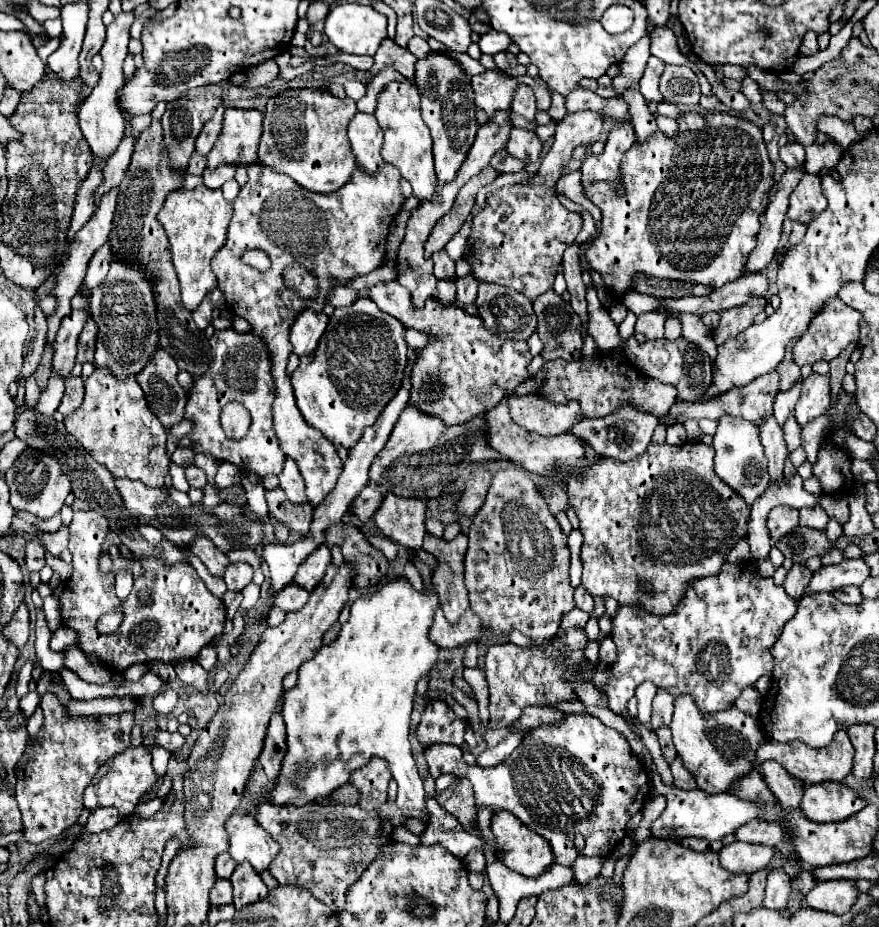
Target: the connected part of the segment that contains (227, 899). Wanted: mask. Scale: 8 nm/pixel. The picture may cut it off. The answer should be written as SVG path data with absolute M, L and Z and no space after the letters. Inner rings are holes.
M216 880L214 888L210 890L210 904L212 904L212 906L232 904L232 888L230 888L230 880Z

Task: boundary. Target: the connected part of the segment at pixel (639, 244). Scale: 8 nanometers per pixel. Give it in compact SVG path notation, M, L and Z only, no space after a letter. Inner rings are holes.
M708 112L704 120L706 126L696 132L676 132L674 136L654 132L646 142L636 142L620 162L618 182L626 188L624 196L618 196L616 182L590 182L584 188L584 196L602 212L602 232L584 256L616 300L632 290L636 274L720 288L738 278L746 256L756 248L758 216L766 210L768 192L774 186L774 166L762 140L762 128L728 112Z

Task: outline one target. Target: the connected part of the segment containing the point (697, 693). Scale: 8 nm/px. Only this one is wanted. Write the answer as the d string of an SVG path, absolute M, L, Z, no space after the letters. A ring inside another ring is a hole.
M722 564L720 572L700 580L690 580L682 600L676 604L670 614L652 614L636 604L618 604L618 610L612 614L612 632L610 638L616 644L618 658L610 666L612 676L606 686L598 690L608 698L608 708L622 718L628 716L628 700L634 696L636 686L644 680L654 682L658 688L670 692L672 696L688 694L692 696L700 712L720 712L734 704L744 688L754 686L760 676L770 676L774 660L770 656L772 644L778 640L784 624L794 616L796 600L790 598L782 586L776 586L772 578L754 576L754 564Z

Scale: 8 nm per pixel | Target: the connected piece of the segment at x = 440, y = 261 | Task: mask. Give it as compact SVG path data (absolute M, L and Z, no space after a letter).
M438 252L438 256L432 256L432 260L434 260L434 276L438 280L456 280L454 262L448 258L446 252Z

